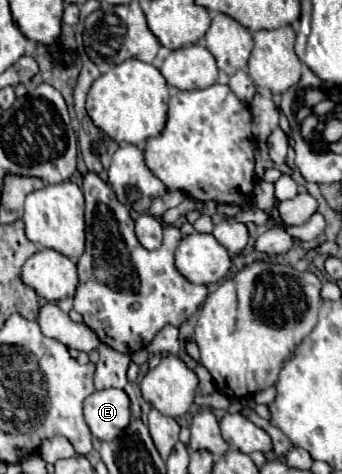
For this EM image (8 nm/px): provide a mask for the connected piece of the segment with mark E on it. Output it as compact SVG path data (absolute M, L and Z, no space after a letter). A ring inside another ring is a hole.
M97 390L85 398L85 420L99 440L115 440L131 422L131 402L125 390Z

